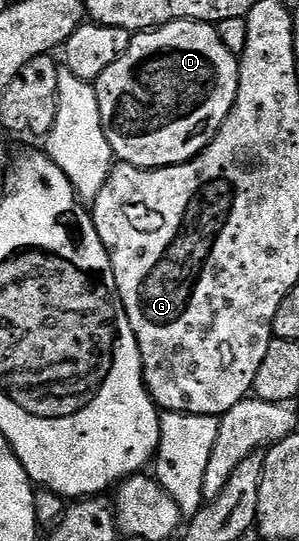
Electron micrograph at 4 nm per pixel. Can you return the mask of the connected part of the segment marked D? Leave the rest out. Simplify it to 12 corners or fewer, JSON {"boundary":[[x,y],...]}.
{"boundary":[[204,21],[133,34],[96,82],[123,165],[203,153],[235,53]]}

